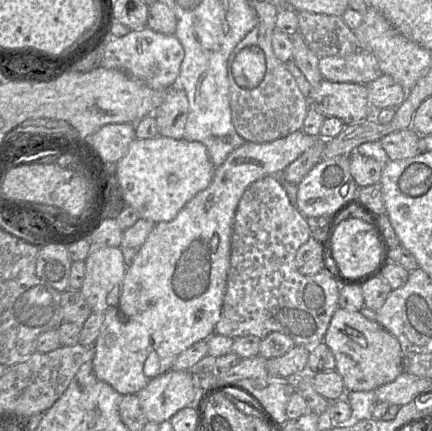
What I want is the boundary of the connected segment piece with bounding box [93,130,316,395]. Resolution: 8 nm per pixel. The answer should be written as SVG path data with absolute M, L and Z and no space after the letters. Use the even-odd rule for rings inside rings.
M303 130L267 143L246 141L215 168L210 185L187 202L173 220L155 224L126 269L118 304L105 311L104 322L94 343L93 370L99 380L110 384L121 395L137 394L153 379L171 370L174 361L183 351L215 333L230 268L234 216L241 196L256 180L281 174L315 141L316 137ZM119 311L129 316L126 323L119 321Z

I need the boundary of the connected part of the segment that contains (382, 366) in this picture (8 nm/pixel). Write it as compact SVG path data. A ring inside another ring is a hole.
M338 307L323 342L335 357L335 370L342 377L346 391L375 391L404 371L398 339L376 320L367 319L359 311Z

